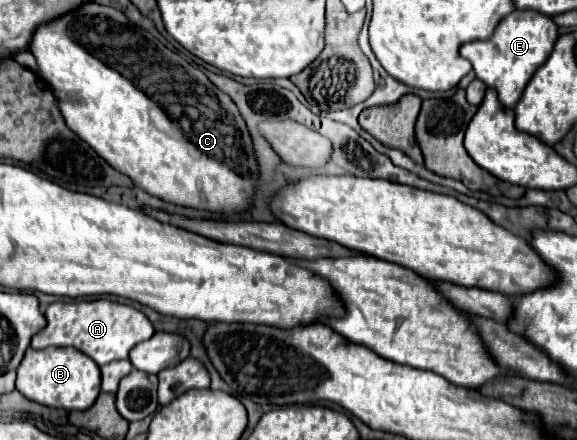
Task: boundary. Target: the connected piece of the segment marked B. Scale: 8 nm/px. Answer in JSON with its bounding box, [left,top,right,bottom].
[16,349,100,411]

